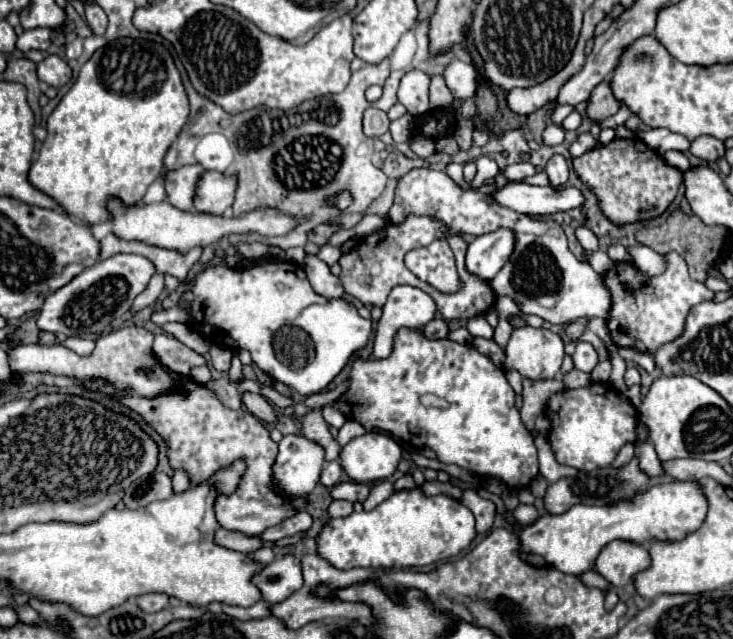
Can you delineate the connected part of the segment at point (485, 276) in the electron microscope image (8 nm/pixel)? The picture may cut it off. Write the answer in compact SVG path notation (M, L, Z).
M500 228L496 232L478 236L468 246L466 268L470 274L480 276L484 282L490 282L512 254L512 248L514 248L512 230Z

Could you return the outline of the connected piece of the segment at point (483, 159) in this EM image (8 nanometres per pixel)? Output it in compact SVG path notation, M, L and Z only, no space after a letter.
M481 156L476 161L477 172L474 179L470 182L470 189L479 188L486 179L495 178L499 173L499 168L494 160L487 156Z

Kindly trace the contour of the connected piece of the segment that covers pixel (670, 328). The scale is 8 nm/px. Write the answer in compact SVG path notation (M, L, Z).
M672 252L666 256L666 260L668 268L662 276L648 278L642 272L638 272L632 264L616 264L616 268L612 268L604 276L604 282L610 288L614 302L608 328L618 346L634 346L640 352L654 354L656 348L684 332L686 314L694 304L714 298L714 292L708 290L702 282L690 280L684 258Z

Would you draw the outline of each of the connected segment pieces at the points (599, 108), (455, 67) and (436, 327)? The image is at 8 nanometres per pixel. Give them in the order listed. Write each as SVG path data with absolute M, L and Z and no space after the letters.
M602 82L602 84L598 84L598 86L592 90L592 96L590 96L590 100L588 100L588 110L586 110L586 114L588 114L588 118L590 118L592 122L602 122L604 118L616 114L618 106L620 106L620 104L614 100L608 82Z
M460 60L452 62L444 70L446 86L460 100L476 98L476 90L478 90L478 80L476 78L478 78L476 68L470 66L470 64L466 64L466 62L460 62Z
M434 318L424 326L424 334L428 338L444 338L448 332L448 322L444 318Z

